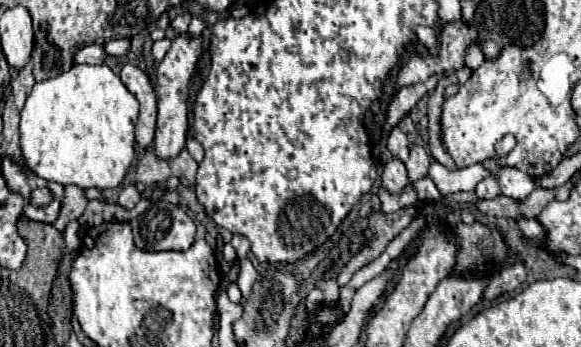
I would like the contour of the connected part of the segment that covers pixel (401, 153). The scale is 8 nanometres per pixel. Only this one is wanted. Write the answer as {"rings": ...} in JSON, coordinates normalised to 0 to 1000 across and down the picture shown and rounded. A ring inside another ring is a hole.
{"rings":[[[685,363],[675,369],[675,380],[668,392],[668,432],[675,438],[678,455],[688,455],[688,461],[702,455],[702,398]]]}

